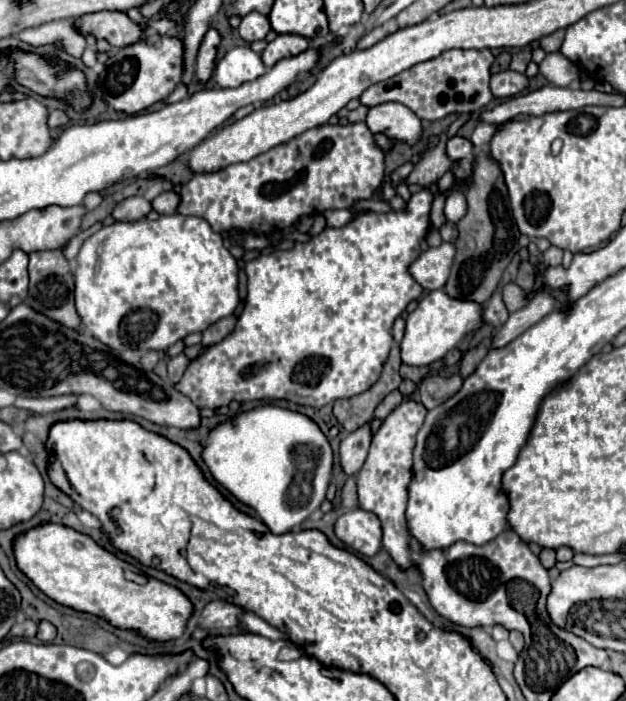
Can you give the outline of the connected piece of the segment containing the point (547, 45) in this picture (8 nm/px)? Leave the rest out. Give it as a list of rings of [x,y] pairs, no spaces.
[[[559,29],[547,37],[541,39],[541,49],[547,51],[547,53],[553,53],[553,51],[559,51],[561,43],[563,43],[563,35],[565,35],[565,29]]]

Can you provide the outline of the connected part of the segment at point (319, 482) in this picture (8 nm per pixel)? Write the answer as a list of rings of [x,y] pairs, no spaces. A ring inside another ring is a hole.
[[[269,403],[215,425],[203,441],[201,457],[213,479],[235,499],[255,509],[277,535],[291,531],[319,509],[333,471],[333,449],[319,425],[299,411]]]

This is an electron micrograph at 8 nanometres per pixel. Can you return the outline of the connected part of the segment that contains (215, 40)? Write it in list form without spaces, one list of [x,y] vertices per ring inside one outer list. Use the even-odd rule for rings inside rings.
[[[211,27],[211,31],[207,31],[207,35],[203,37],[203,43],[199,45],[199,53],[197,53],[197,79],[199,81],[209,81],[211,77],[211,69],[215,65],[215,55],[217,55],[217,47],[221,43],[221,35],[215,27]]]

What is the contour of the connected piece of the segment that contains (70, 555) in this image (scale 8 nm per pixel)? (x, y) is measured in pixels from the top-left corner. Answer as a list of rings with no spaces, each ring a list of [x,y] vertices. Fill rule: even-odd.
[[[43,523],[19,535],[13,543],[13,553],[17,567],[53,601],[99,615],[121,629],[137,629],[147,639],[177,639],[183,635],[187,619],[191,617],[193,605],[177,587],[153,577],[147,577],[147,583],[143,585],[125,579],[125,571],[139,573],[139,569],[71,527]]]

